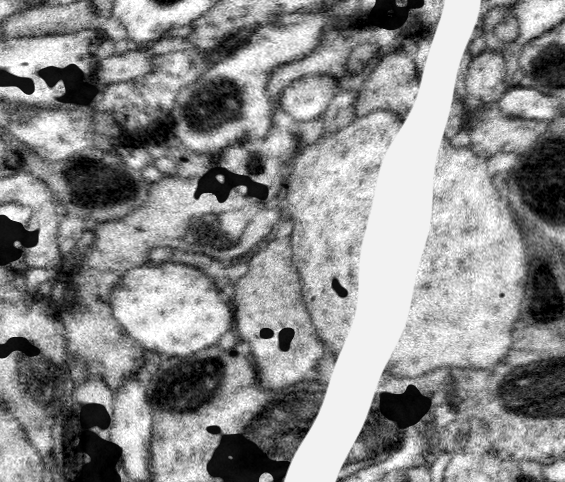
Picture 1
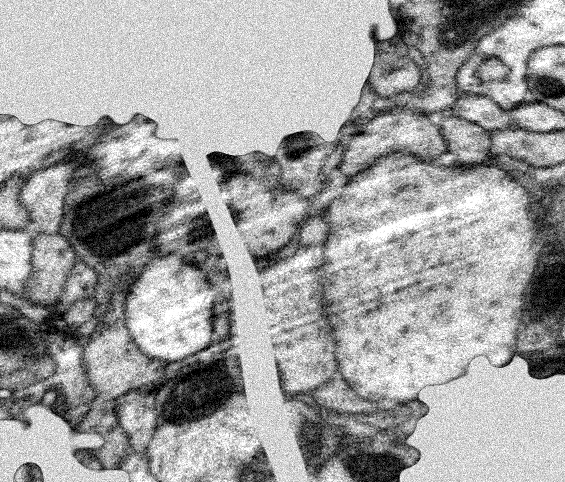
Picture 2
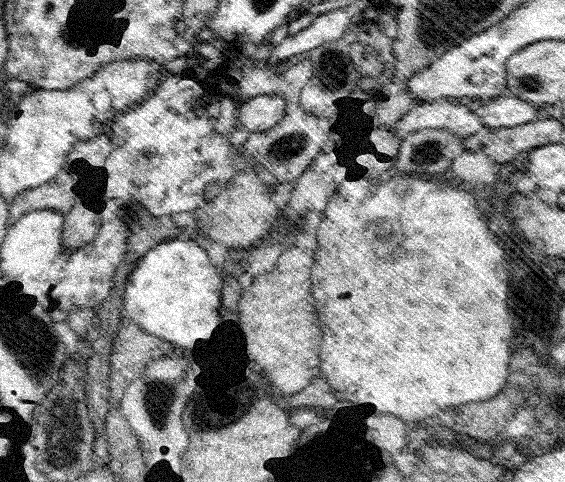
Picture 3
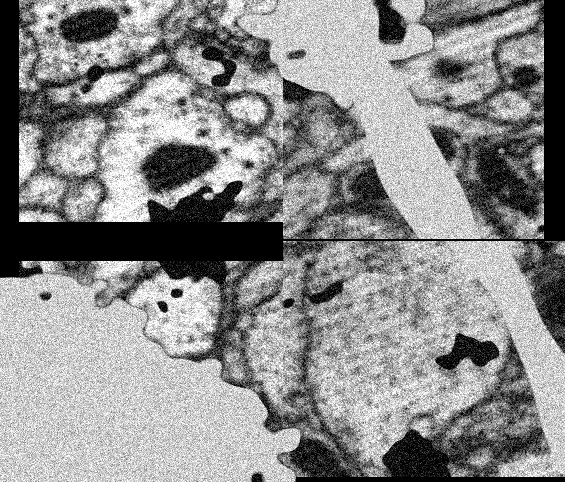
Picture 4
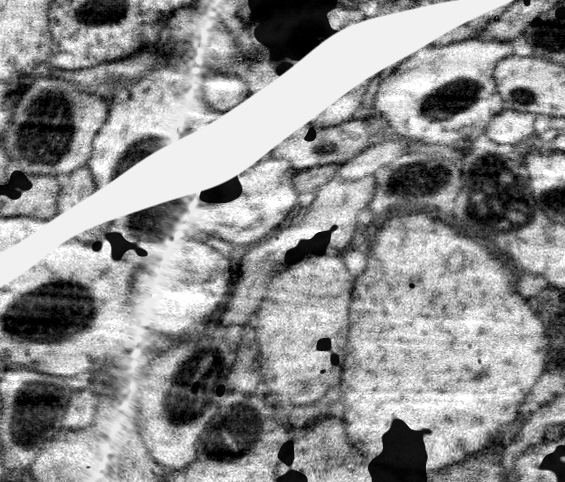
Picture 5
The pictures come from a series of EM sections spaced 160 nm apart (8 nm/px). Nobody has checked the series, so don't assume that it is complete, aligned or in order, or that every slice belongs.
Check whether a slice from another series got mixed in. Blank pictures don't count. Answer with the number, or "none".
none

